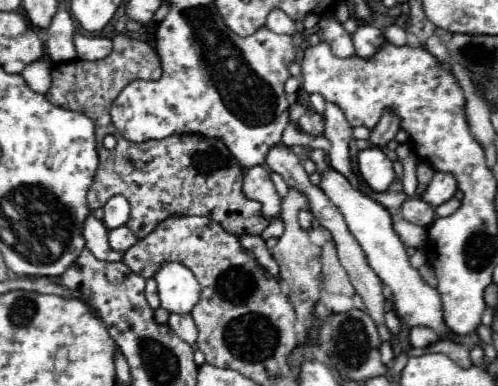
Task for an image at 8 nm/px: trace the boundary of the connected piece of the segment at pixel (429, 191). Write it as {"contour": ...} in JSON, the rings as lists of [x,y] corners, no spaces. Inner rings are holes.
{"contour":[[[436,171],[432,181],[428,183],[428,187],[424,189],[422,193],[422,199],[430,205],[430,207],[438,207],[442,205],[444,201],[452,199],[454,193],[456,193],[456,179],[450,175],[450,173],[440,173]]]}

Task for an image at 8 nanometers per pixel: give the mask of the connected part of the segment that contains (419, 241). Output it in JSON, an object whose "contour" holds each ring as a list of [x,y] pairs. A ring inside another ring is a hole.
{"contour":[[[394,215],[394,229],[408,247],[422,247],[426,243],[426,229],[414,223],[406,223]]]}

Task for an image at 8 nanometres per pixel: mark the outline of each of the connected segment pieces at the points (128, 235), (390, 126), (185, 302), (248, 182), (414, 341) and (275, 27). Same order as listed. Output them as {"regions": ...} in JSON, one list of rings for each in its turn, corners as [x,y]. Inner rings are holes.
{"regions":[[[[120,225],[116,229],[110,229],[108,235],[110,235],[110,247],[114,251],[126,251],[128,247],[132,247],[138,241],[136,235],[132,233],[132,229],[128,229],[126,225]]],[[[384,115],[378,125],[372,129],[370,133],[370,147],[376,147],[376,149],[386,149],[388,143],[396,137],[396,131],[400,129],[400,119],[396,115]]],[[[164,261],[154,275],[160,303],[170,313],[190,313],[200,299],[200,285],[192,271],[176,261]]],[[[262,165],[250,167],[250,169],[244,171],[244,193],[250,199],[260,201],[262,211],[266,211],[266,215],[270,215],[272,219],[278,215],[280,195],[276,193],[276,189],[270,181],[270,173]]],[[[412,327],[410,329],[410,345],[412,347],[428,347],[436,343],[440,337],[428,327]]],[[[272,9],[268,13],[268,21],[266,21],[266,27],[274,33],[286,33],[286,35],[292,35],[296,31],[294,27],[294,21],[282,11],[282,9]]]]}

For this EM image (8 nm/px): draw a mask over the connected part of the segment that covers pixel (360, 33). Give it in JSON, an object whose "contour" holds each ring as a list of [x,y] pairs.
{"contour":[[[362,23],[358,25],[358,29],[352,33],[352,43],[356,47],[356,55],[358,57],[370,57],[374,55],[374,51],[378,51],[378,47],[384,43],[384,35],[380,29],[376,29],[370,23]]]}

